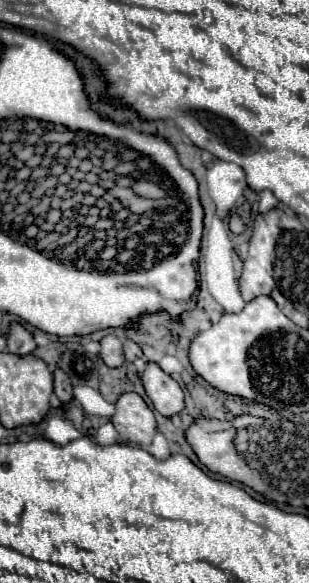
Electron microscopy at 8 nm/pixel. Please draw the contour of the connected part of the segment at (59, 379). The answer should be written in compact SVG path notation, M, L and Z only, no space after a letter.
M55 369L53 377L55 377L55 395L61 401L61 405L71 403L71 399L73 399L73 387L71 387L69 377L61 369Z

